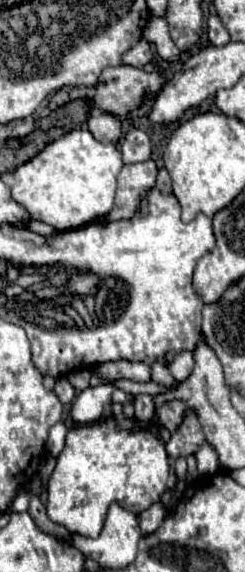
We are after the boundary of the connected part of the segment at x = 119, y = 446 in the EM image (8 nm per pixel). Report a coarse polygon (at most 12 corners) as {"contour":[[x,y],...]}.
{"contour":[[113,417],[73,425],[47,515],[97,537],[111,503],[167,489],[165,443]]}

